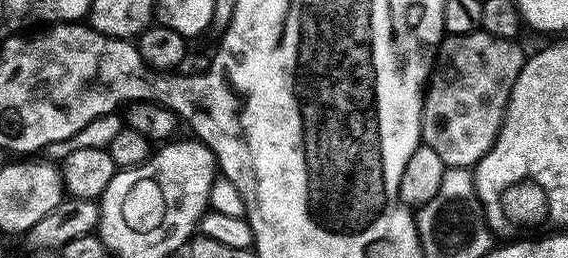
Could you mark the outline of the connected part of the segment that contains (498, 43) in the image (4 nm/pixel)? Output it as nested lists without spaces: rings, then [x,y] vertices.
[[[485,30],[468,35],[447,35],[439,44],[435,66],[429,76],[423,97],[423,121],[421,124],[422,142],[451,169],[471,169],[474,163],[486,160],[499,126],[503,123],[503,113],[511,96],[513,85],[521,73],[525,54],[515,39],[493,37]]]

